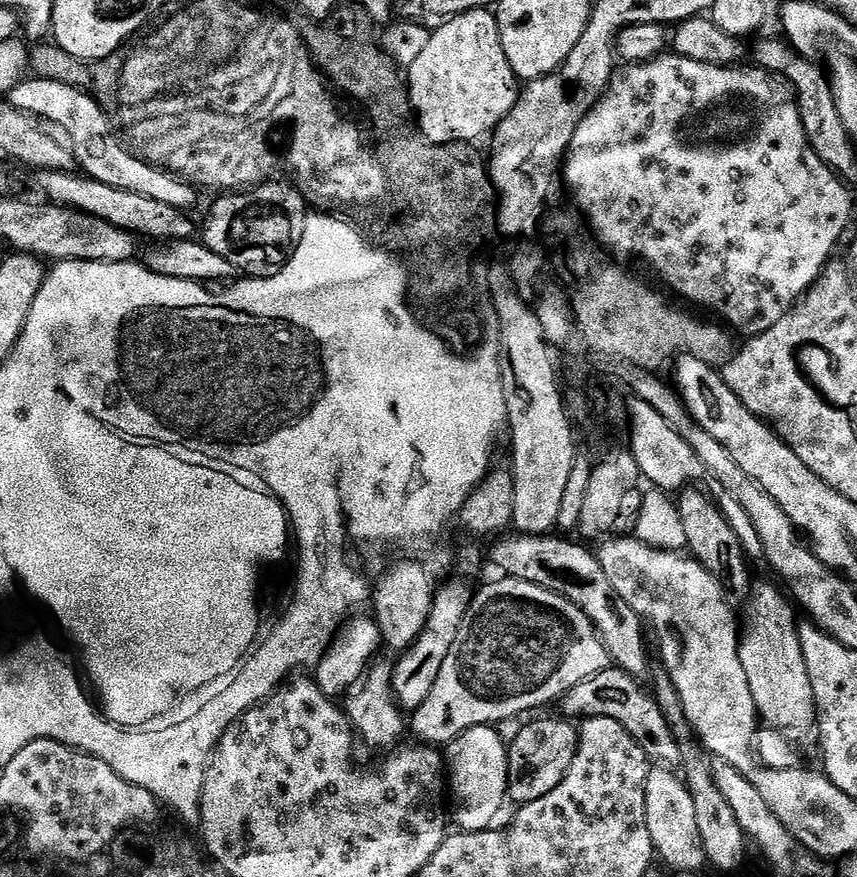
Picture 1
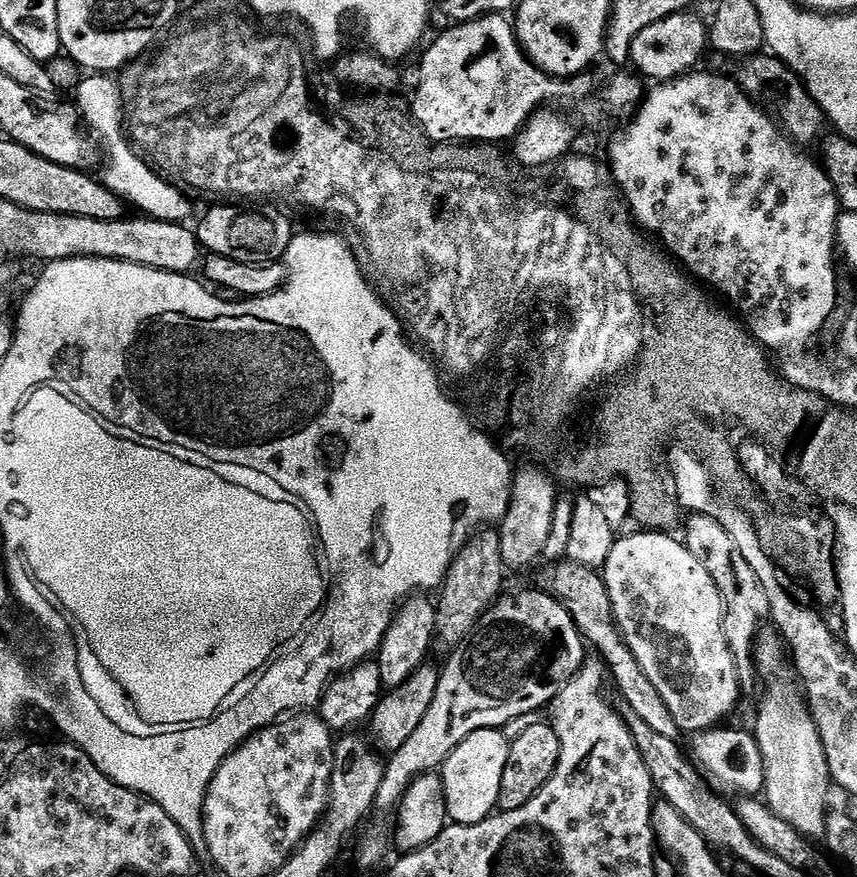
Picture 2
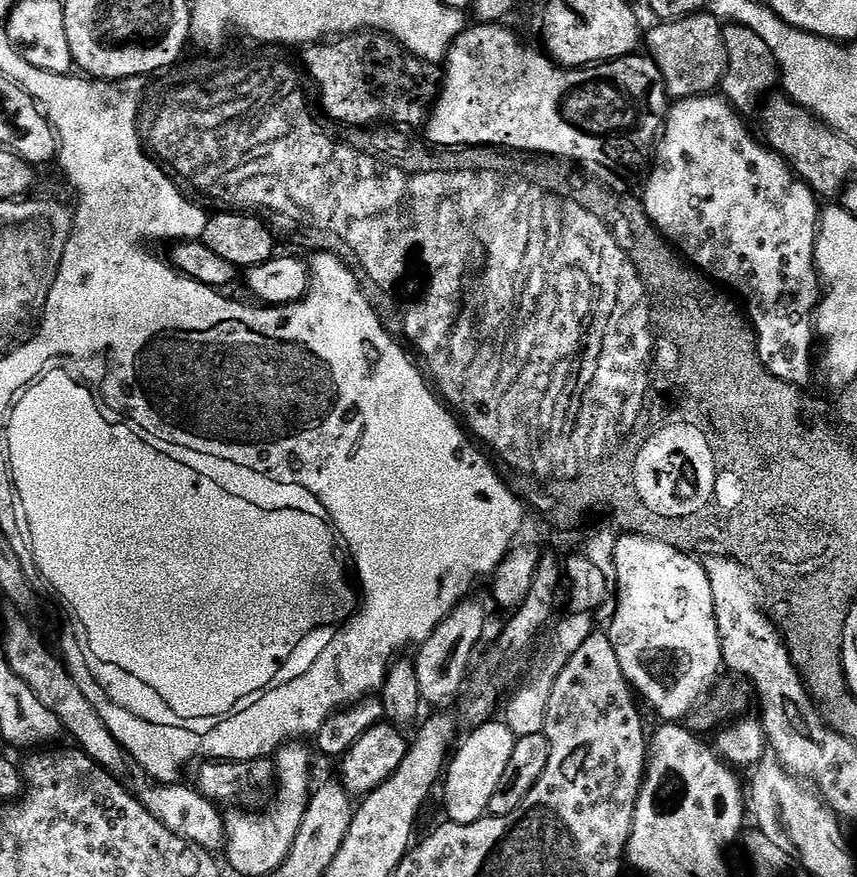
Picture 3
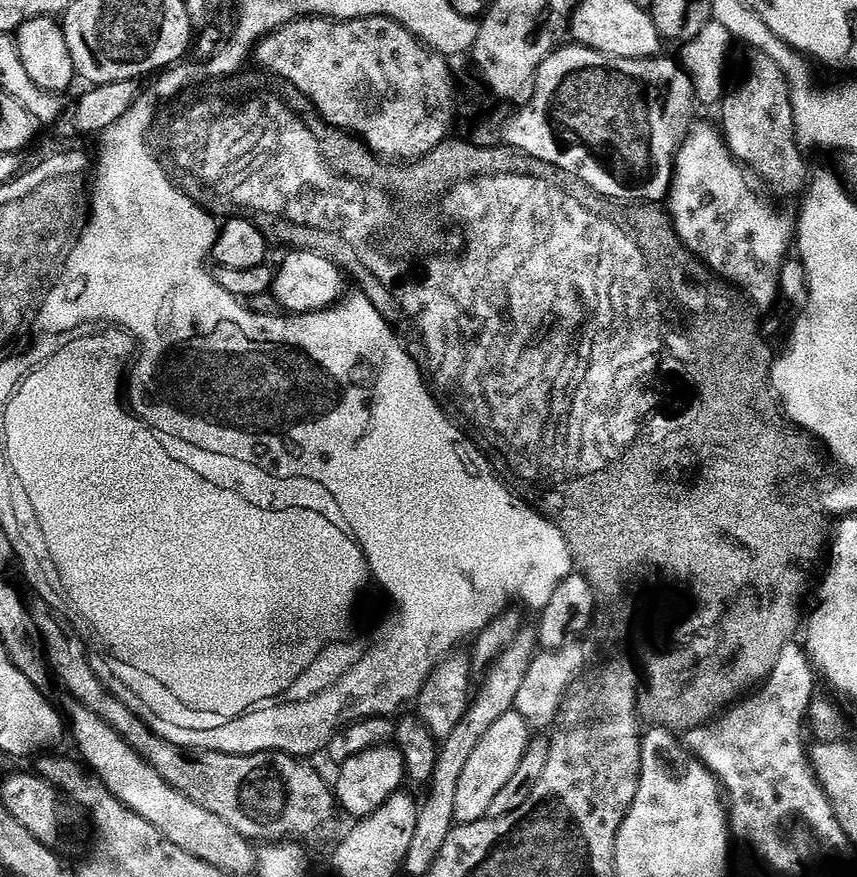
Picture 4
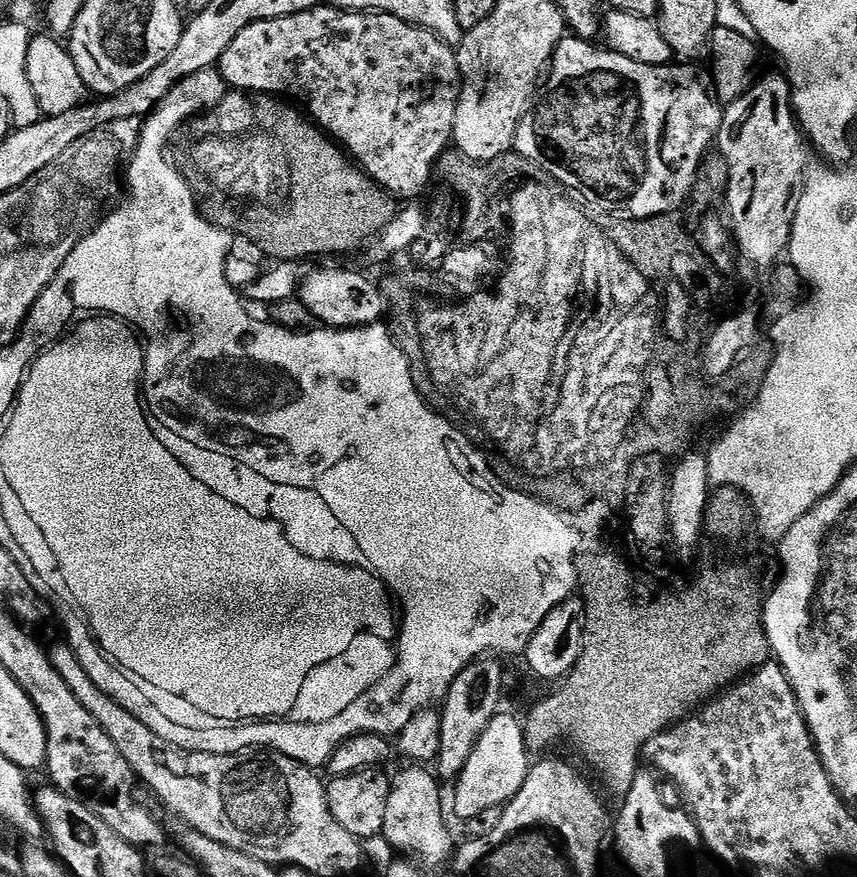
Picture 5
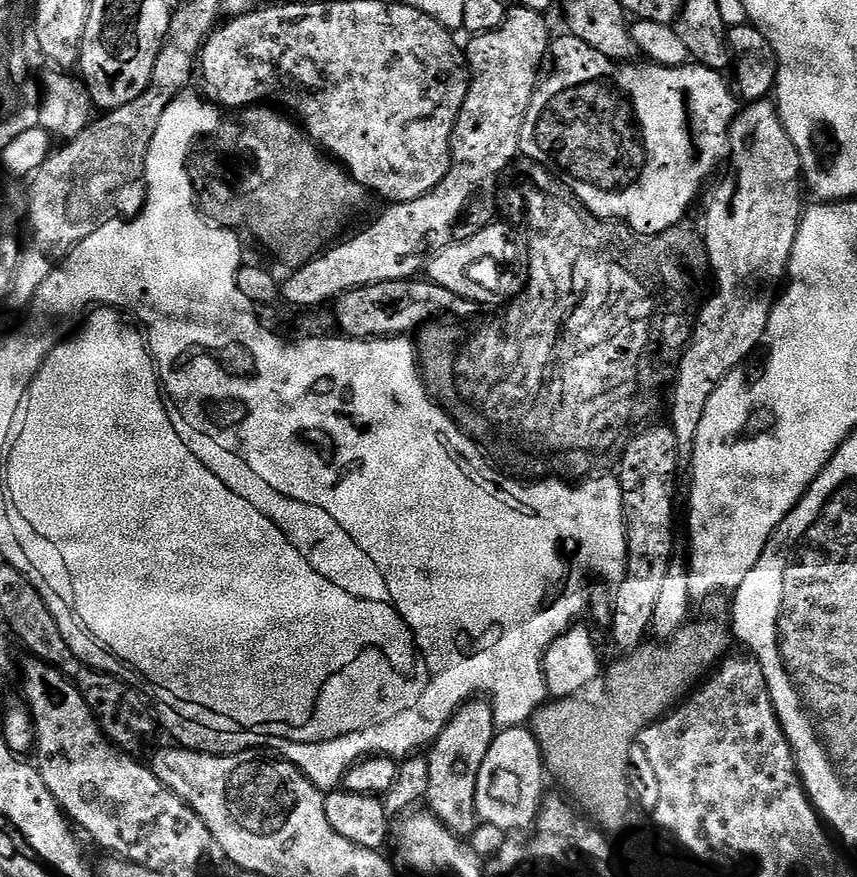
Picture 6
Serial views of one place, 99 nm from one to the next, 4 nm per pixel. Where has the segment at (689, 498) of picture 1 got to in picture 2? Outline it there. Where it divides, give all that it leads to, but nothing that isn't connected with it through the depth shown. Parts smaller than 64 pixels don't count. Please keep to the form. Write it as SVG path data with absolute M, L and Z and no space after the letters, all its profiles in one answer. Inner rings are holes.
M692 514L687 520L683 525L682 543L688 547L690 554L694 554L694 558L698 558L698 562L702 562L702 566L706 566L706 570L710 570L710 578L714 578L722 594L722 630L726 634L726 646L730 646L730 654L734 654L740 687L748 690L758 681L756 661L753 659L754 649L756 637L762 631L760 623L769 619L770 598L766 598L766 590L762 590L762 582L758 582L754 570L750 570L746 558L738 554L738 546L734 546L730 534L726 534L726 530L722 530L722 526L718 526L714 518Z

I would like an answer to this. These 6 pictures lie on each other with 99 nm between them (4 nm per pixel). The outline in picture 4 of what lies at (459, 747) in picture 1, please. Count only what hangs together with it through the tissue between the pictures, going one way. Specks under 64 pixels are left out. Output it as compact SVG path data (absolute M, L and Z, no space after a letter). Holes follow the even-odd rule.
M516 711L502 714L486 738L478 742L478 750L470 754L470 762L466 762L466 770L462 770L462 778L458 781L458 795L454 797L454 814L456 824L475 824L487 817L490 810L490 802L494 802L498 790L506 786L506 781L518 770L518 762L522 760L522 754L526 752L526 746L530 739L528 724Z

